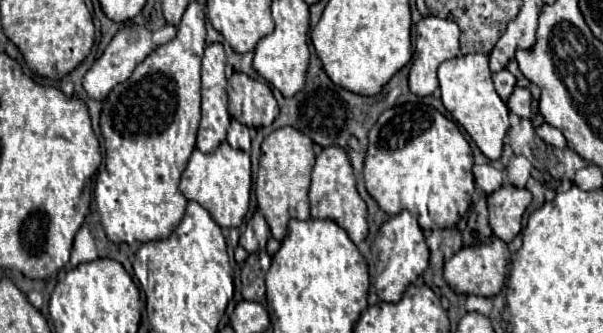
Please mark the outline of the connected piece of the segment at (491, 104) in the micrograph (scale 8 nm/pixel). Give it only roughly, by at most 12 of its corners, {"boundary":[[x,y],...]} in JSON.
{"boundary":[[487,53],[439,65],[441,99],[485,157],[499,159],[509,109]]}

